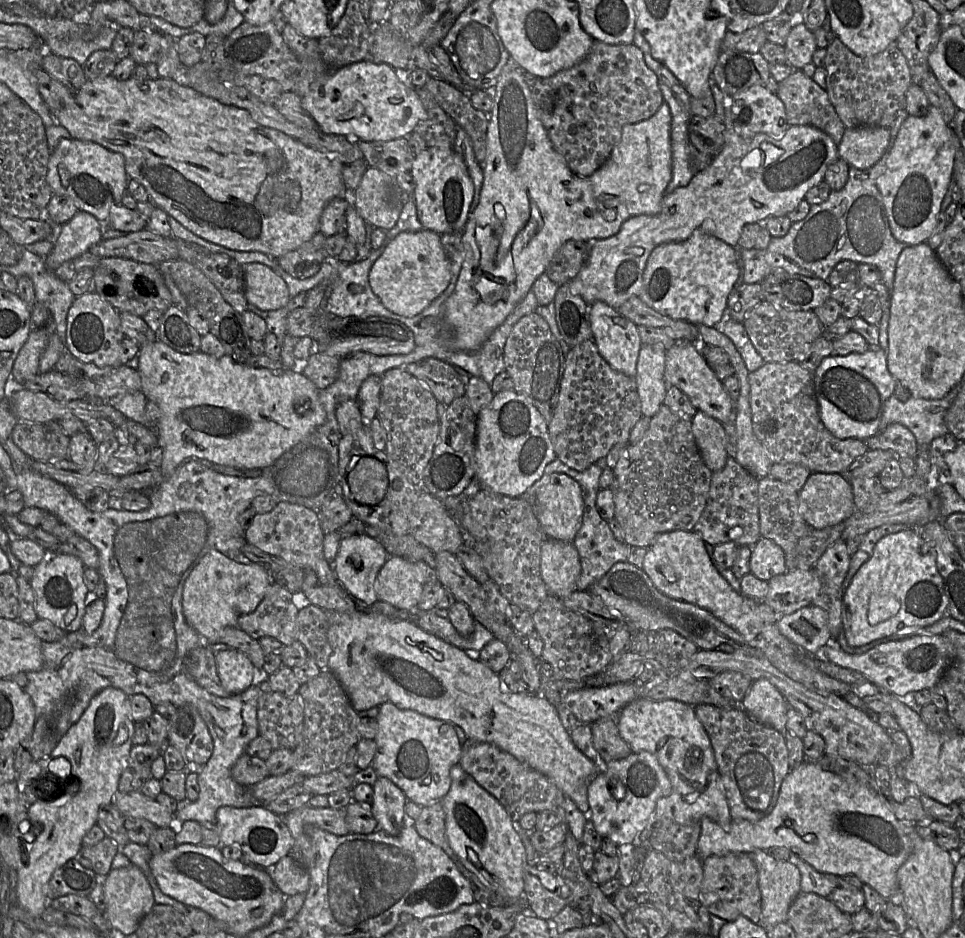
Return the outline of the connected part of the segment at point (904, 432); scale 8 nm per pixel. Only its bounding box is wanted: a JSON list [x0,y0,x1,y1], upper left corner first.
[864,423,918,458]

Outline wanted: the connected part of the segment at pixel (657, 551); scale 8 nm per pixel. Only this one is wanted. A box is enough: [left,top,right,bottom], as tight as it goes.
[642,530,801,656]

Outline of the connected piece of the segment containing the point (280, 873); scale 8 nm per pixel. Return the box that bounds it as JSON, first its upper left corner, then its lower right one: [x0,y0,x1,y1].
[269,856,310,896]

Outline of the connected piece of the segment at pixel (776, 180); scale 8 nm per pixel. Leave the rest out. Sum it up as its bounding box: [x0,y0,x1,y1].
[568,95,839,309]

